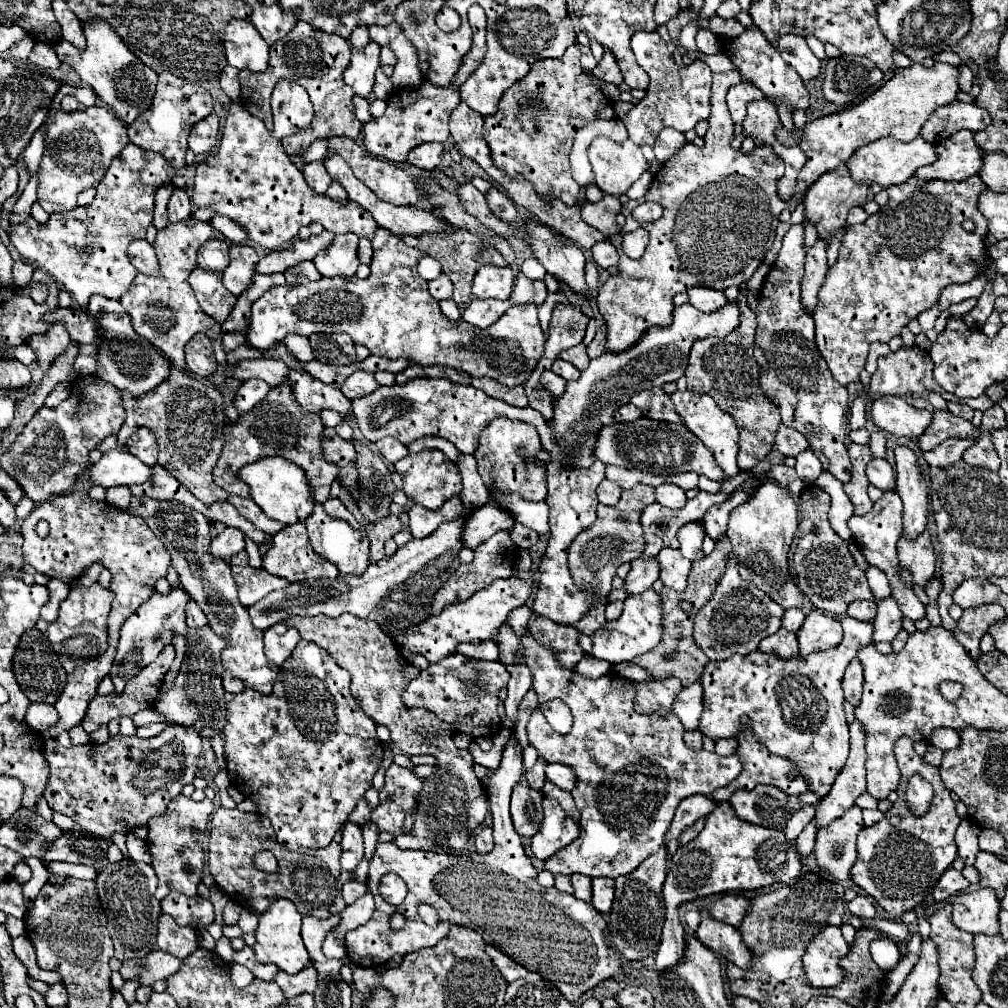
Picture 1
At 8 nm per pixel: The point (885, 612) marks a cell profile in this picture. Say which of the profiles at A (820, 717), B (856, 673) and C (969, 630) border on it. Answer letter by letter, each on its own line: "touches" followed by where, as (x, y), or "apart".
A: touches (873, 632)
B: apart
C: apart

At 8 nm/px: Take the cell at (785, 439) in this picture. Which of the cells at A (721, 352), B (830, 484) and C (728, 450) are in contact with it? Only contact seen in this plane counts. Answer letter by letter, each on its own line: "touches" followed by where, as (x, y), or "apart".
A: touches (775, 435)
B: apart
C: apart

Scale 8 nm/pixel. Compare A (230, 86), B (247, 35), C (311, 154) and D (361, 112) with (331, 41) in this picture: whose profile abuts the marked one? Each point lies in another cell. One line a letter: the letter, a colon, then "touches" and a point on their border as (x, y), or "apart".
A: touches (239, 84)
B: touches (262, 70)
C: touches (310, 144)
D: touches (354, 112)

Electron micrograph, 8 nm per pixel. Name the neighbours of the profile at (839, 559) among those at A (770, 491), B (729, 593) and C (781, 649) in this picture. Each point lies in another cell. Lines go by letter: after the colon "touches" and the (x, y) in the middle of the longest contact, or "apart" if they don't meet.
A: touches (798, 515)
B: apart
C: apart

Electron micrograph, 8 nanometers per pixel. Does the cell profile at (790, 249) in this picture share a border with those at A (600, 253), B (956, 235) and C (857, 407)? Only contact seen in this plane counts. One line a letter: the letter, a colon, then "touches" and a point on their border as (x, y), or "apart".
A: apart
B: touches (821, 353)
C: touches (848, 413)

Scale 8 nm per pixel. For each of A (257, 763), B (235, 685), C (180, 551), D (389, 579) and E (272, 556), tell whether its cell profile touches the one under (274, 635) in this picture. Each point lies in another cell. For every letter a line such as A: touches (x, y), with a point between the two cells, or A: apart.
A: touches (290, 654)
B: apart
C: touches (265, 653)
D: touches (274, 624)
E: apart

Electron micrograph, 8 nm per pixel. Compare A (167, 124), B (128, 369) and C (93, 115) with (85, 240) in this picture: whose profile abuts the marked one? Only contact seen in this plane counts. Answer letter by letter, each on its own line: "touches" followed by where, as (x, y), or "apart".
A: touches (155, 152)
B: touches (101, 296)
C: touches (112, 161)

